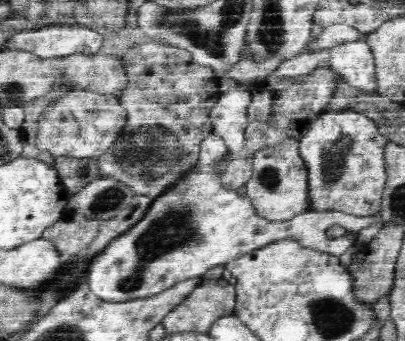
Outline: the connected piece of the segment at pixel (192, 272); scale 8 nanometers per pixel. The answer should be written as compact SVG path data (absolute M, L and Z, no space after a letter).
M237 82L220 95L210 113L213 130L201 143L196 164L199 173L191 177L192 186L186 193L167 192L155 200L141 221L109 243L107 253L95 261L86 282L95 295L107 301L149 297L171 287L175 281L205 275L215 266L285 240L340 256L351 243L344 238L327 236L326 229L332 223L349 228L352 235L379 222L378 216L356 216L340 209L311 209L281 223L268 223L255 215L247 198L239 196L236 191L223 189L216 163L227 153L233 160L243 157L247 109L253 89Z

